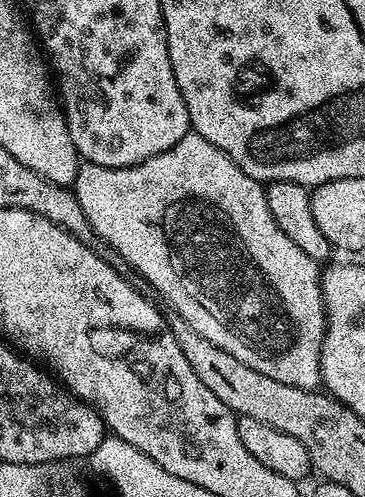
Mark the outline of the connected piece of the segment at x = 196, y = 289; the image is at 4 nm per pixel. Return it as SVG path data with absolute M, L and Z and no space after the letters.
M188 132L185 136L181 136L181 140L177 140L177 144L173 144L173 148L136 166L105 168L101 164L80 161L73 189L77 196L77 204L81 204L85 220L89 220L96 239L108 242L169 305L175 306L171 307L174 313L180 314L189 324L189 328L193 328L193 332L209 340L209 344L217 344L217 348L237 356L241 364L249 364L249 368L265 372L265 376L271 377L272 380L281 380L281 384L306 390L314 390L320 385L319 357L323 347L323 337L327 331L327 310L323 307L320 263L305 256L305 252L301 252L301 248L297 248L297 244L293 244L293 240L289 240L289 236L285 236L285 232L277 228L277 220L273 220L273 212L269 212L264 183L246 174L228 154L221 152L221 148L209 144L205 136Z

